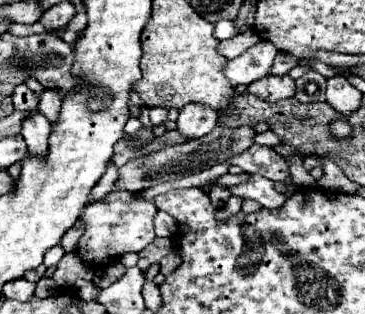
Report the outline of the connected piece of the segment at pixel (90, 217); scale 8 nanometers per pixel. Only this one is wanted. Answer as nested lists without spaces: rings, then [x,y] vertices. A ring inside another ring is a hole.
[[[110,192],[104,200],[94,202],[84,208],[84,224],[86,232],[78,242],[78,254],[90,266],[106,266],[124,252],[140,252],[154,238],[154,216],[156,216],[154,200],[144,200],[140,194],[130,192]]]

